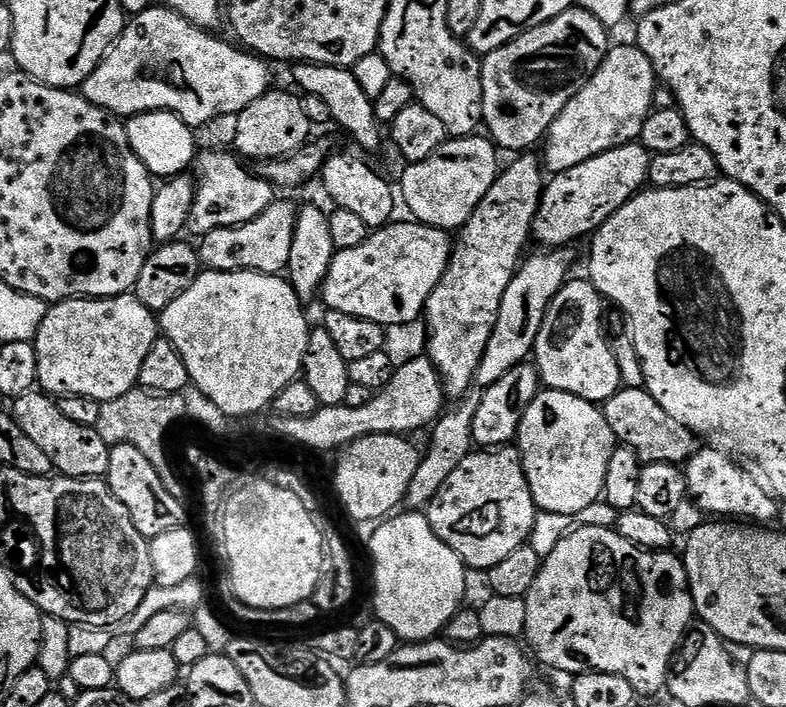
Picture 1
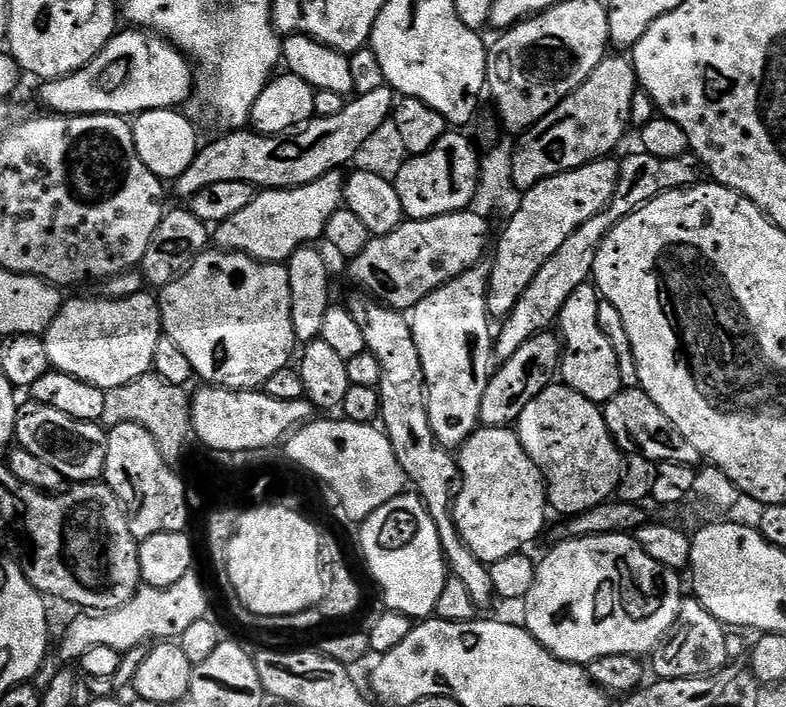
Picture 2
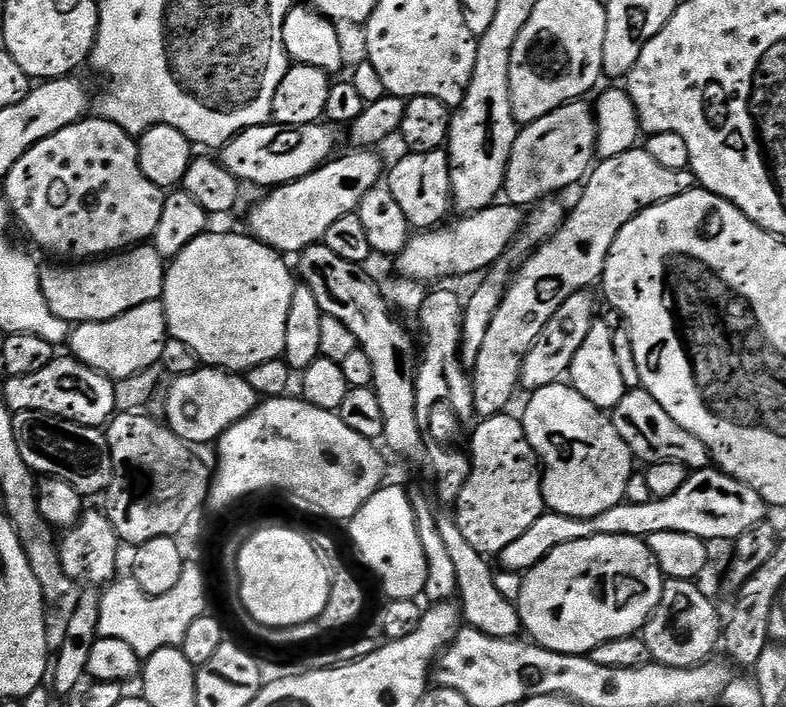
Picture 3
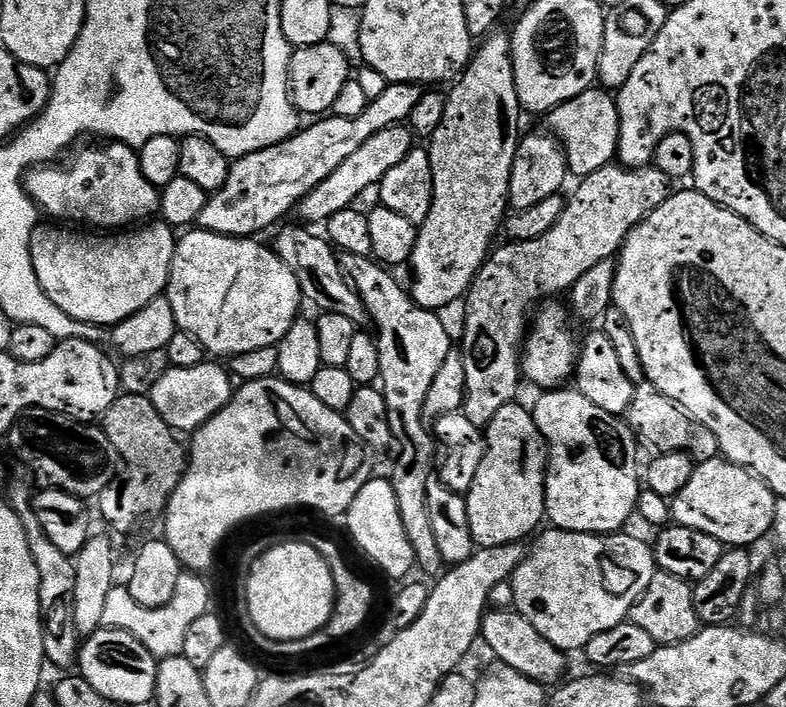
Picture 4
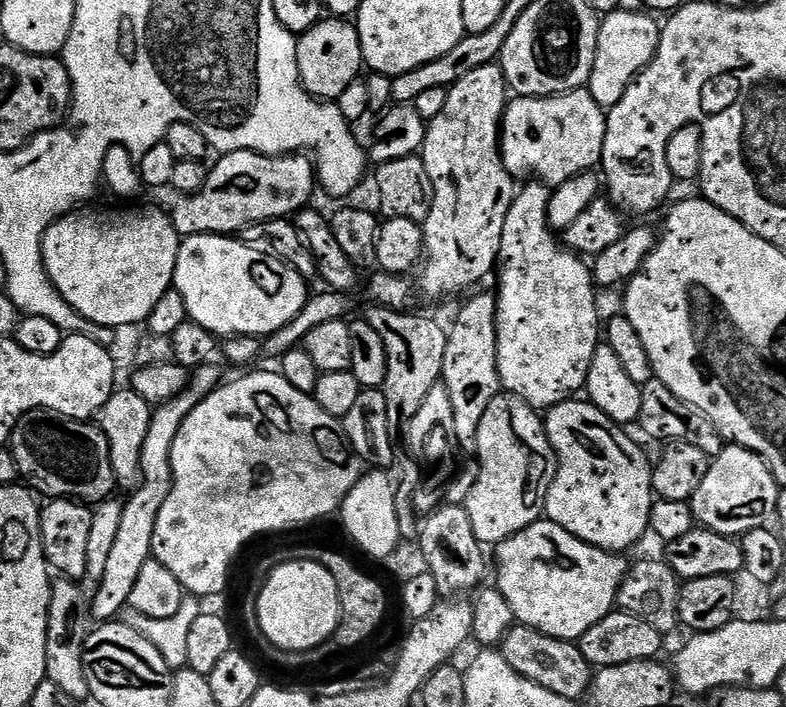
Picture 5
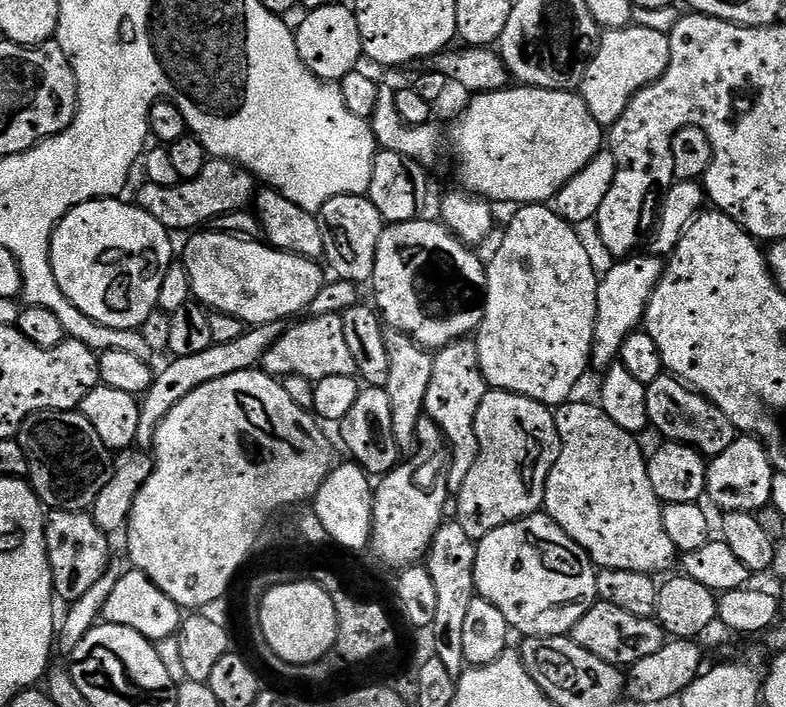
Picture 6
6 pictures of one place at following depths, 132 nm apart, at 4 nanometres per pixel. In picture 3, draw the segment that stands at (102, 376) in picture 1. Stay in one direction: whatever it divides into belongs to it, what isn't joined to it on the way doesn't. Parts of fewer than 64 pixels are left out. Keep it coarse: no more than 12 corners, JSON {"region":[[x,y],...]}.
{"region":[[164,305],[70,332],[70,352],[125,380],[159,364],[169,338]]}

